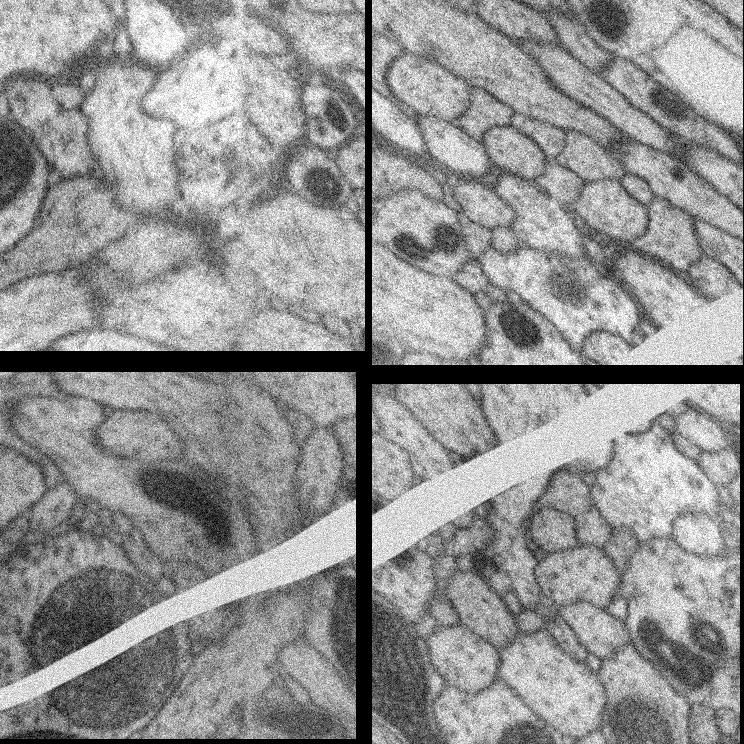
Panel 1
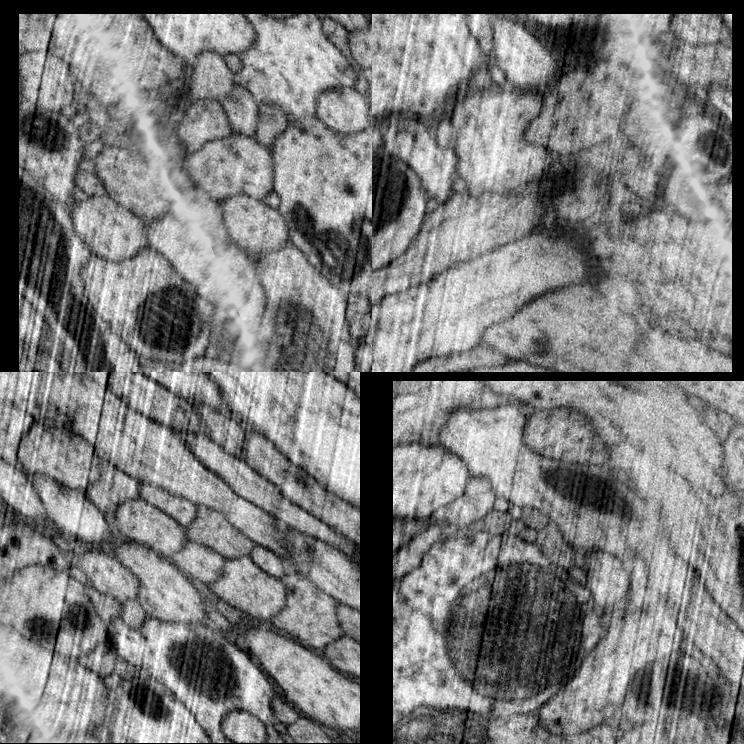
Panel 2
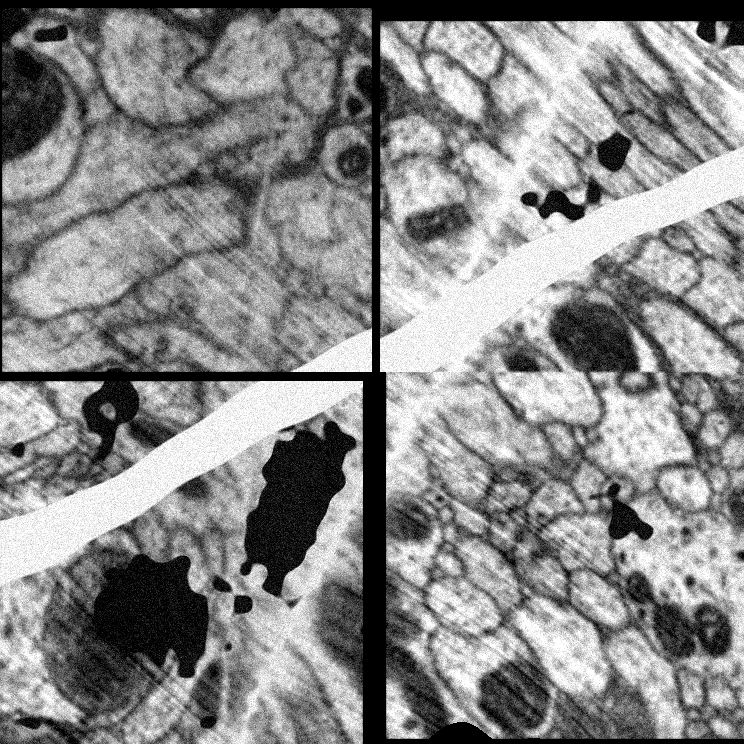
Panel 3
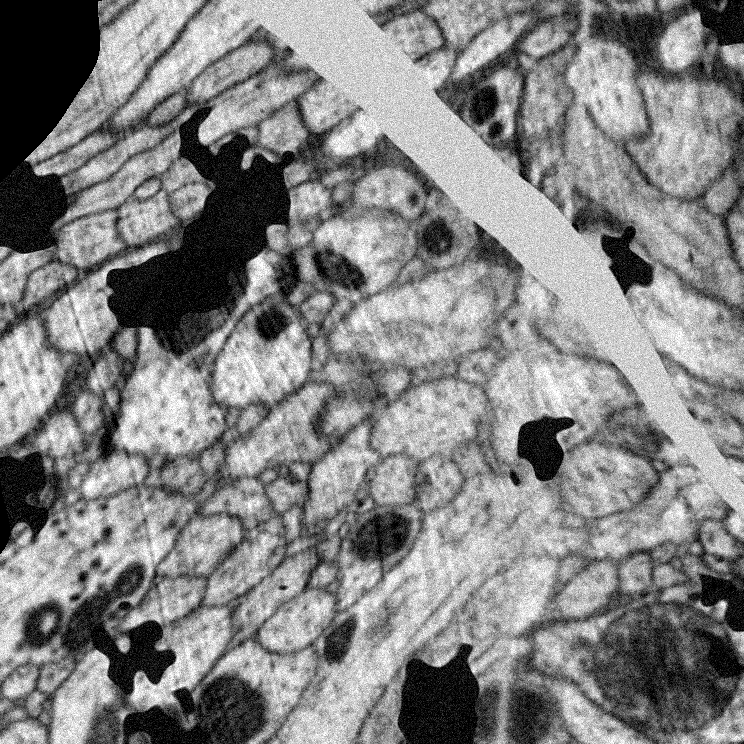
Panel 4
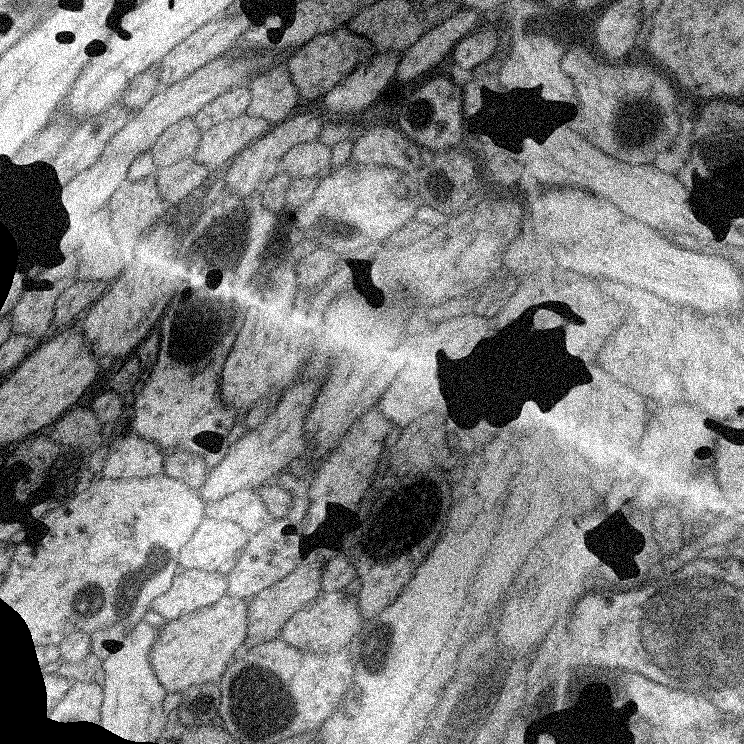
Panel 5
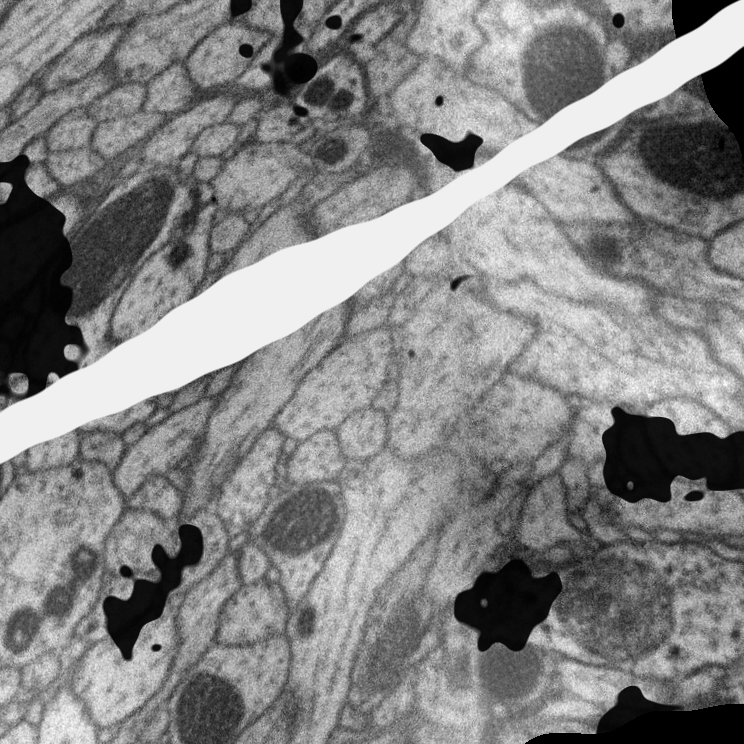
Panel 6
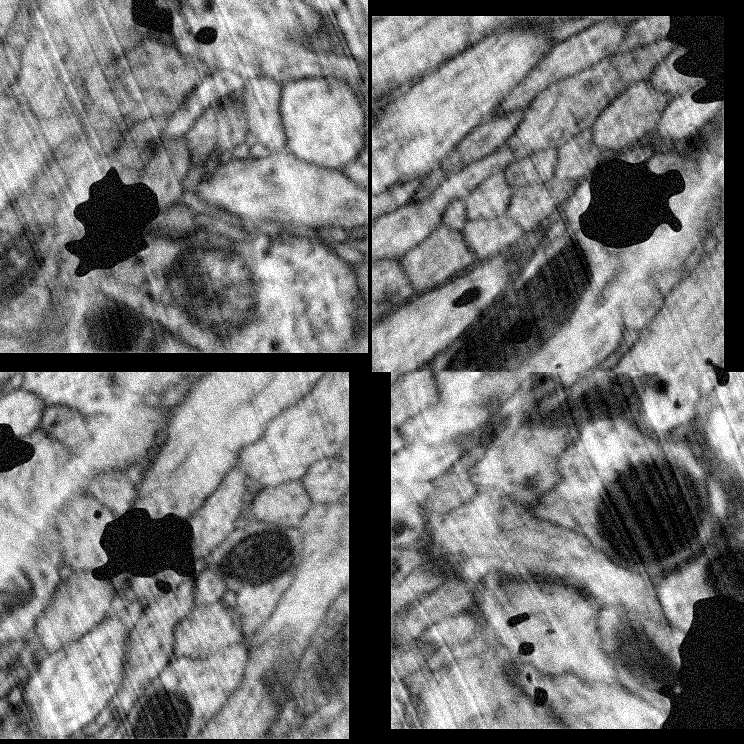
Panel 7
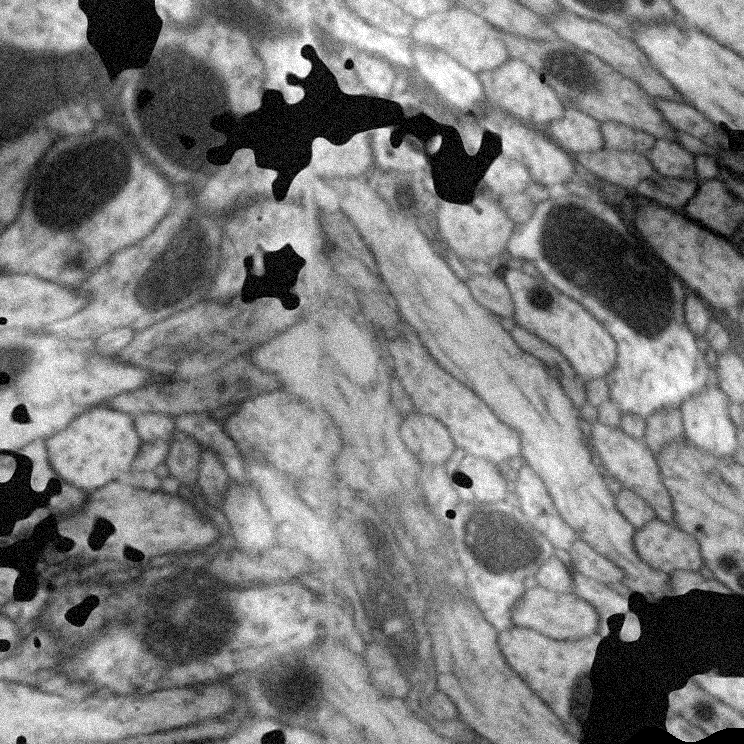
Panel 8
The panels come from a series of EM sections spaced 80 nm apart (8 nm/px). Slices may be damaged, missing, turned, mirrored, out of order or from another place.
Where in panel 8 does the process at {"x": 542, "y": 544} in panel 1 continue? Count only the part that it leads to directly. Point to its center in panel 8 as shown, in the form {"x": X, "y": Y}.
{"x": 635, "y": 510}

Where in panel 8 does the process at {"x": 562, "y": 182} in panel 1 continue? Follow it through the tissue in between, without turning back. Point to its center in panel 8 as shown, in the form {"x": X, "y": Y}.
{"x": 672, "y": 192}

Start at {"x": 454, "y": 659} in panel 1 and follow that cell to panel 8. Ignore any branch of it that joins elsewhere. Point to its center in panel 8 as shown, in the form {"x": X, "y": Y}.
{"x": 562, "y": 617}

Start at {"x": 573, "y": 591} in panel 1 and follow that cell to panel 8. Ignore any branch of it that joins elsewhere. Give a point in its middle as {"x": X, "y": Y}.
{"x": 665, "y": 548}

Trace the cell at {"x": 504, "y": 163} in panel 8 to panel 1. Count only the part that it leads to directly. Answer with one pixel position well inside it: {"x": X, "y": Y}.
{"x": 481, "y": 207}

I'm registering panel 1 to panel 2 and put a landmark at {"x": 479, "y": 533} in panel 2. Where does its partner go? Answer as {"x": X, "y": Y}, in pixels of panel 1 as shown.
{"x": 62, "y": 534}

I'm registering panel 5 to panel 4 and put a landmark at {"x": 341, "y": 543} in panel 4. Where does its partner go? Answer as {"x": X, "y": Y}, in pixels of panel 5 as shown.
{"x": 365, "y": 535}

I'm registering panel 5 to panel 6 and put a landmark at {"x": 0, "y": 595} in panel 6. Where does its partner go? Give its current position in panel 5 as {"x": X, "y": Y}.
{"x": 73, "y": 569}

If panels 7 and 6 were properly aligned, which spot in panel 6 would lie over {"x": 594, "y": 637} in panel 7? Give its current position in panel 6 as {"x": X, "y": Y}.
{"x": 544, "y": 228}

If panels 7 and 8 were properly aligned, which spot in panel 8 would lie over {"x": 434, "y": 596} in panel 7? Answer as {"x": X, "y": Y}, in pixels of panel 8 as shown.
{"x": 359, "y": 233}

